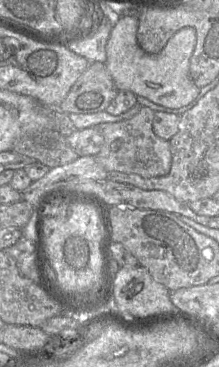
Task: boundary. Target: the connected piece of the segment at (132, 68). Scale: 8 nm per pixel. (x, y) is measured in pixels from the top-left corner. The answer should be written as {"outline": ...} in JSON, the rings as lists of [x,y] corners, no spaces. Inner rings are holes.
{"outline":[[[121,16],[113,26],[106,44],[105,65],[118,91],[129,90],[136,96],[172,109],[181,108],[194,101],[200,88],[190,78],[189,65],[196,45],[196,30],[193,27],[180,29],[160,53],[149,55],[137,42],[138,26],[138,18]]]}

